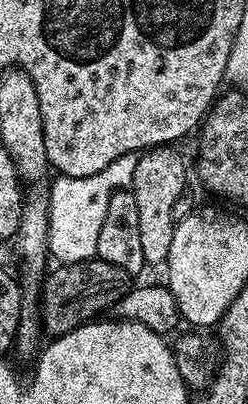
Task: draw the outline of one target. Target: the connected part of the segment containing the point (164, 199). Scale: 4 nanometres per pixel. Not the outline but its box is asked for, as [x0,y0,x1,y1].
[129,145,188,264]

